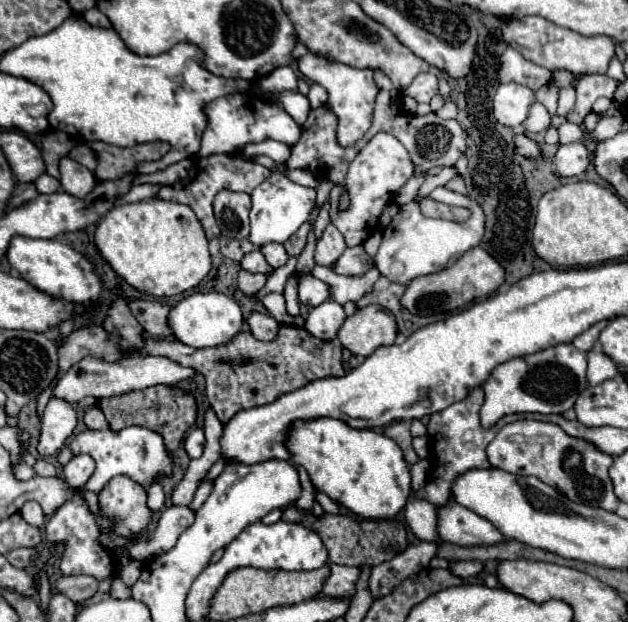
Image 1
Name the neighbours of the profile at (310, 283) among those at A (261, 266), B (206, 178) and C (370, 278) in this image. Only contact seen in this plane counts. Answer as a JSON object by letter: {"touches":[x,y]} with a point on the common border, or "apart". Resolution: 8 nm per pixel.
{"A":"apart","B":"apart","C":{"touches":[323,282]}}

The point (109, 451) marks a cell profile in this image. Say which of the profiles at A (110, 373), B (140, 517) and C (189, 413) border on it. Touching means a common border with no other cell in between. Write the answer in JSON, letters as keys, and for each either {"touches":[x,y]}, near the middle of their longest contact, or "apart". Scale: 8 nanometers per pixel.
{"A":"apart","B":{"touches":[127,476]},"C":{"touches":[151,430]}}

